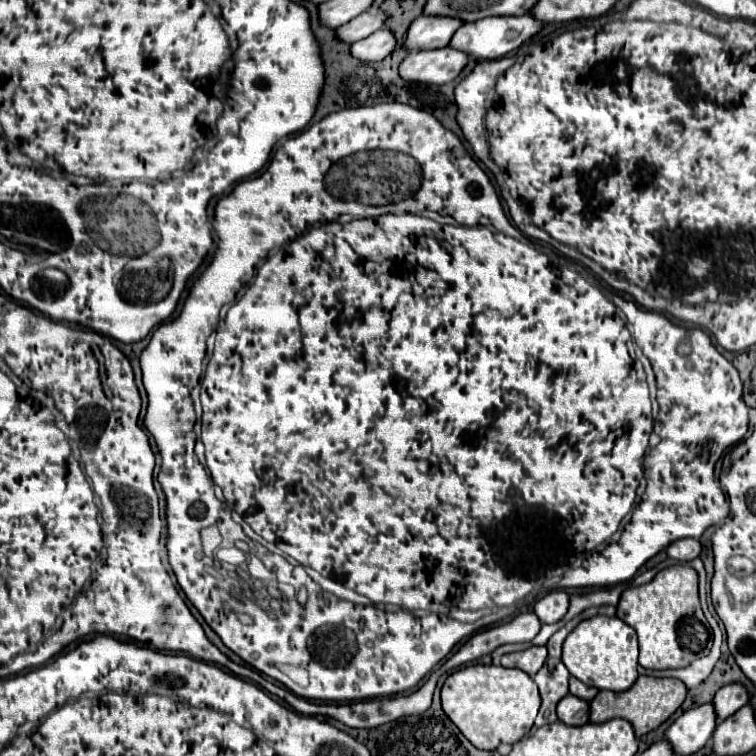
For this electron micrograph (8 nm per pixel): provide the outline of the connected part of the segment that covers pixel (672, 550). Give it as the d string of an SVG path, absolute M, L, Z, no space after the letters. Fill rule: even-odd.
M684 538L684 540L672 542L666 552L668 552L670 558L674 558L674 560L678 560L678 562L690 562L690 560L694 560L694 558L700 556L702 546L700 546L700 542L694 540L694 538Z

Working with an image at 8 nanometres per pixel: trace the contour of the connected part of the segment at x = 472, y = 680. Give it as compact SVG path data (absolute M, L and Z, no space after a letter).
M474 664L450 674L442 686L442 710L480 750L496 750L500 744L522 740L534 724L540 708L536 682L522 670Z

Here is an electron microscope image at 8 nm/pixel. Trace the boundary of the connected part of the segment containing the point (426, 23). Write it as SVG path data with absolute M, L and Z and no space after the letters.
M418 16L406 36L404 46L408 50L412 48L426 48L426 50L434 50L434 48L444 48L450 44L454 32L462 26L462 20L448 20L444 16Z

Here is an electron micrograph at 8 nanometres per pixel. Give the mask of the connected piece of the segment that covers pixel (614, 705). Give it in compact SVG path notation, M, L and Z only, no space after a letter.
M638 676L636 684L626 692L610 692L600 690L596 698L590 702L590 722L600 724L612 718L624 718L632 724L636 736L644 736L656 730L662 722L666 722L684 702L688 688L680 684L676 678L654 678L654 676Z

